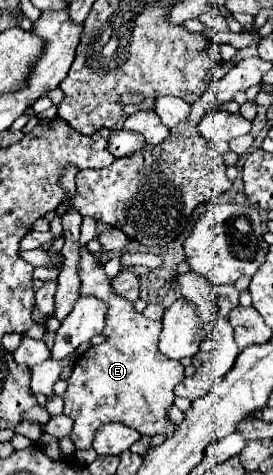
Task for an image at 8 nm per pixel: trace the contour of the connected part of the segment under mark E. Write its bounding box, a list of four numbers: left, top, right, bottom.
[63,216,183,448]

